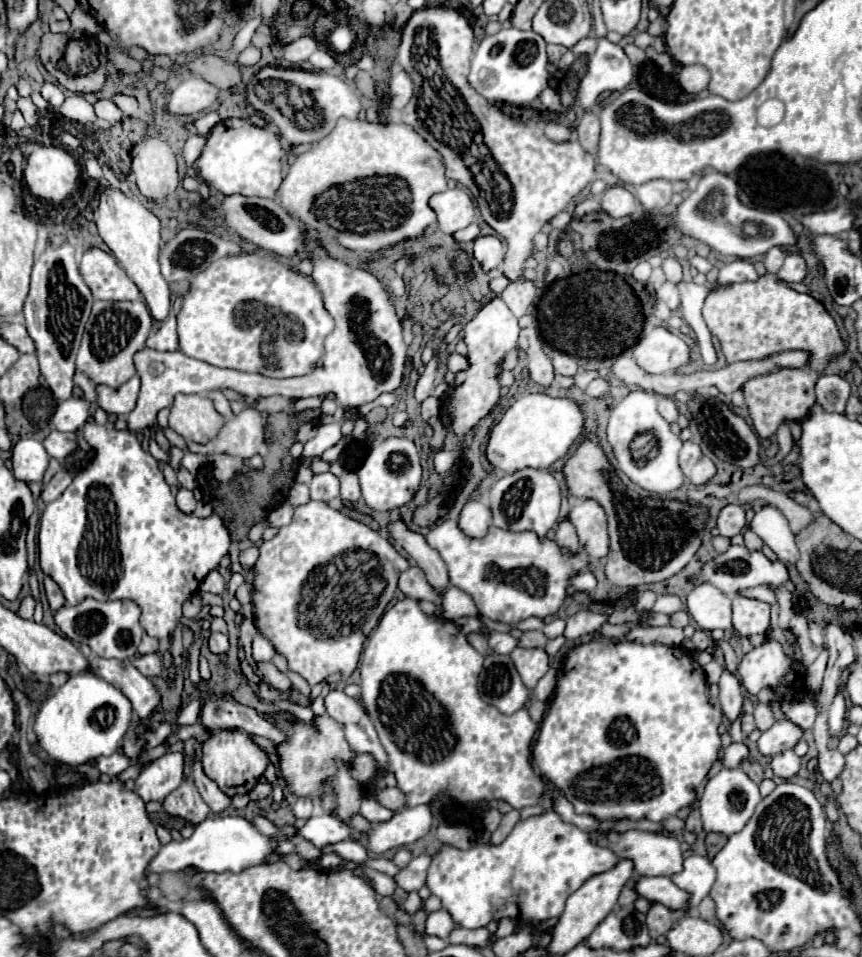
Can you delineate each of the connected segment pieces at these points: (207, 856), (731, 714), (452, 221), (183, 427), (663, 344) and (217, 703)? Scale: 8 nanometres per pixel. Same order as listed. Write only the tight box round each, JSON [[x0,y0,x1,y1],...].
[[149,816,279,872],[719,670,743,722],[429,188,475,234],[169,394,225,444],[631,326,689,374],[201,698,283,742]]

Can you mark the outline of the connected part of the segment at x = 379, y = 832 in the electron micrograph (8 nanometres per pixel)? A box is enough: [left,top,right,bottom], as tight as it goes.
[363,806,433,854]

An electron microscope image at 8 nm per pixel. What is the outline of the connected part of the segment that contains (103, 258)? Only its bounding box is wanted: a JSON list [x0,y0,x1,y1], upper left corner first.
[79,246,141,300]

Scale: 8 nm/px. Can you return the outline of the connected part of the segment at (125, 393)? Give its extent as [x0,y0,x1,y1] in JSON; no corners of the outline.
[97,376,139,414]

